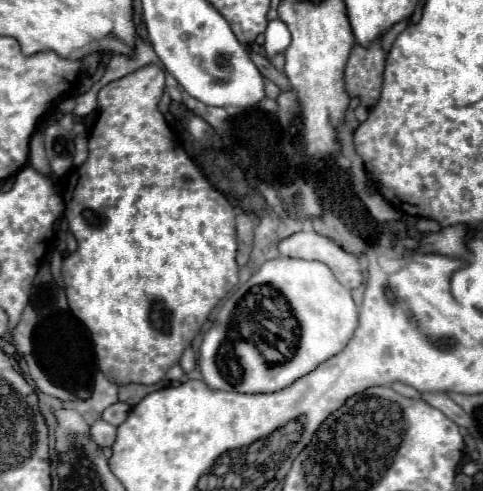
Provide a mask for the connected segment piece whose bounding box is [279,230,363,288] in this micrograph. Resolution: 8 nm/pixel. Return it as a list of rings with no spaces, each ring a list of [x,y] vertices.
[[[313,230],[297,232],[279,242],[281,256],[303,258],[303,260],[319,260],[331,268],[335,278],[345,288],[359,288],[363,282],[363,266],[361,258],[343,250],[335,240],[321,236]]]

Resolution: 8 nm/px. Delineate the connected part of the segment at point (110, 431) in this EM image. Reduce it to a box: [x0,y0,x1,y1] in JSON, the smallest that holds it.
[91,420,117,448]

